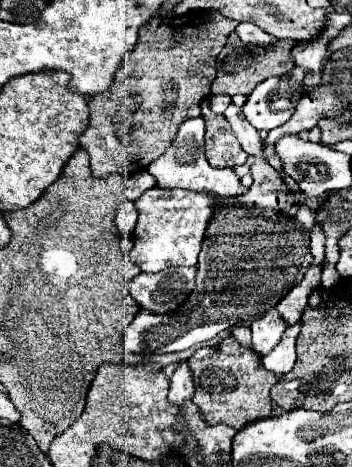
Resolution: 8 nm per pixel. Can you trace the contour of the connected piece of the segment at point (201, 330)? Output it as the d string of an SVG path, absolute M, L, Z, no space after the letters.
M220 205L218 213L208 225L198 257L196 287L188 301L176 309L174 317L172 313L168 317L156 317L154 313L142 309L124 333L126 351L142 357L176 353L198 343L208 343L220 331L236 323L250 321L252 351L265 356L278 345L280 333L284 331L284 321L276 317L276 309L272 307L300 283L312 265L308 231L298 221L288 221L286 217L280 221L280 211L262 211L236 205L230 205L230 209L224 207L226 205Z

